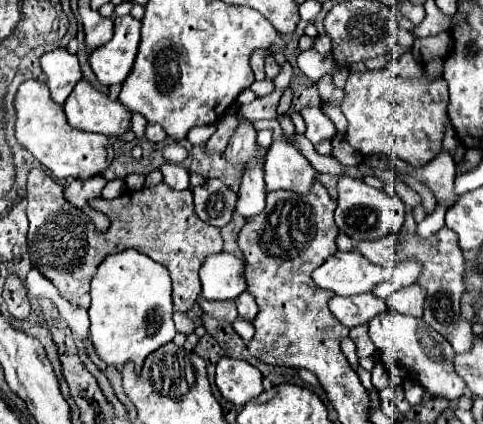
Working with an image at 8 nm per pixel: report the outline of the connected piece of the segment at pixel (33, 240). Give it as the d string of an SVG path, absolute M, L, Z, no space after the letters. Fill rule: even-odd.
M31 168L27 176L27 246L33 266L49 278L59 294L81 306L89 308L89 282L105 256L135 248L155 262L167 266L173 280L173 306L177 312L187 312L201 294L199 268L209 254L223 250L223 238L215 226L205 224L193 210L191 190L171 190L165 182L143 188L137 192L123 192L115 200L95 198L91 206L111 218L111 228L105 234L93 234L89 218L83 218L65 198L63 186L57 184L45 170Z

